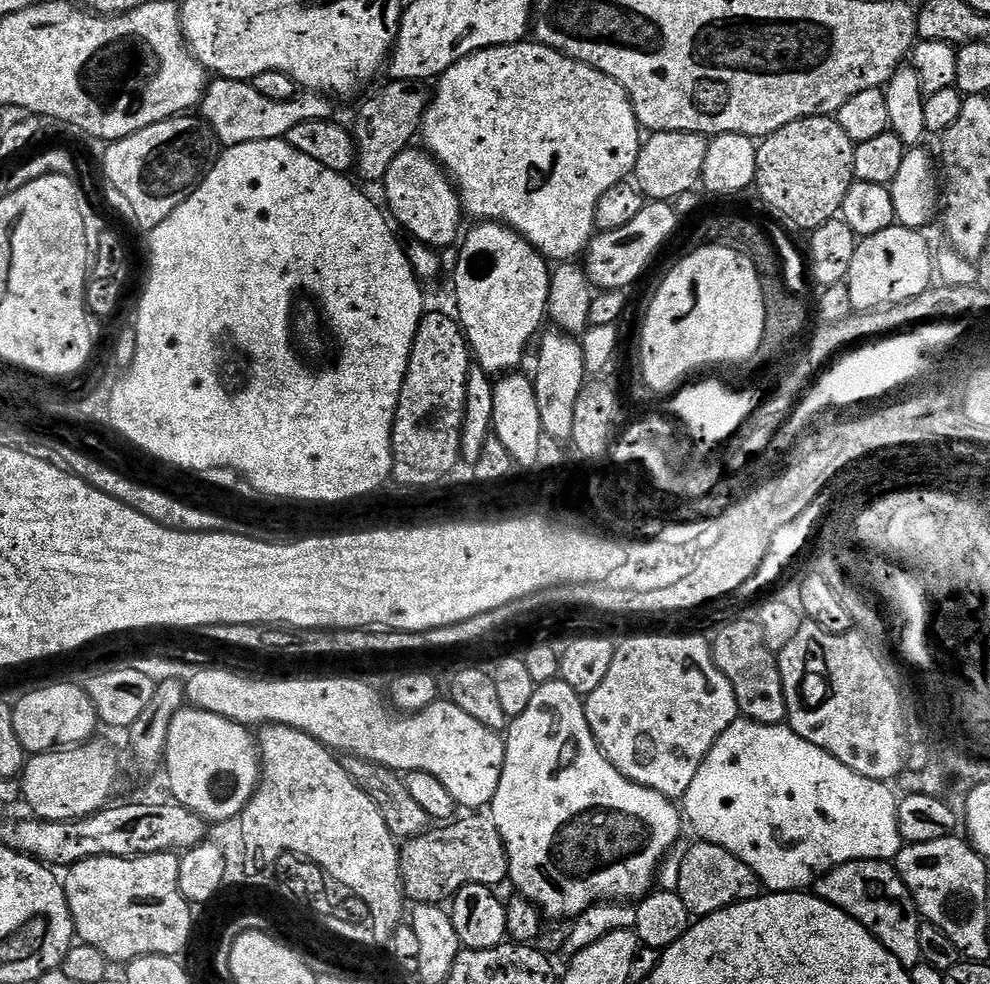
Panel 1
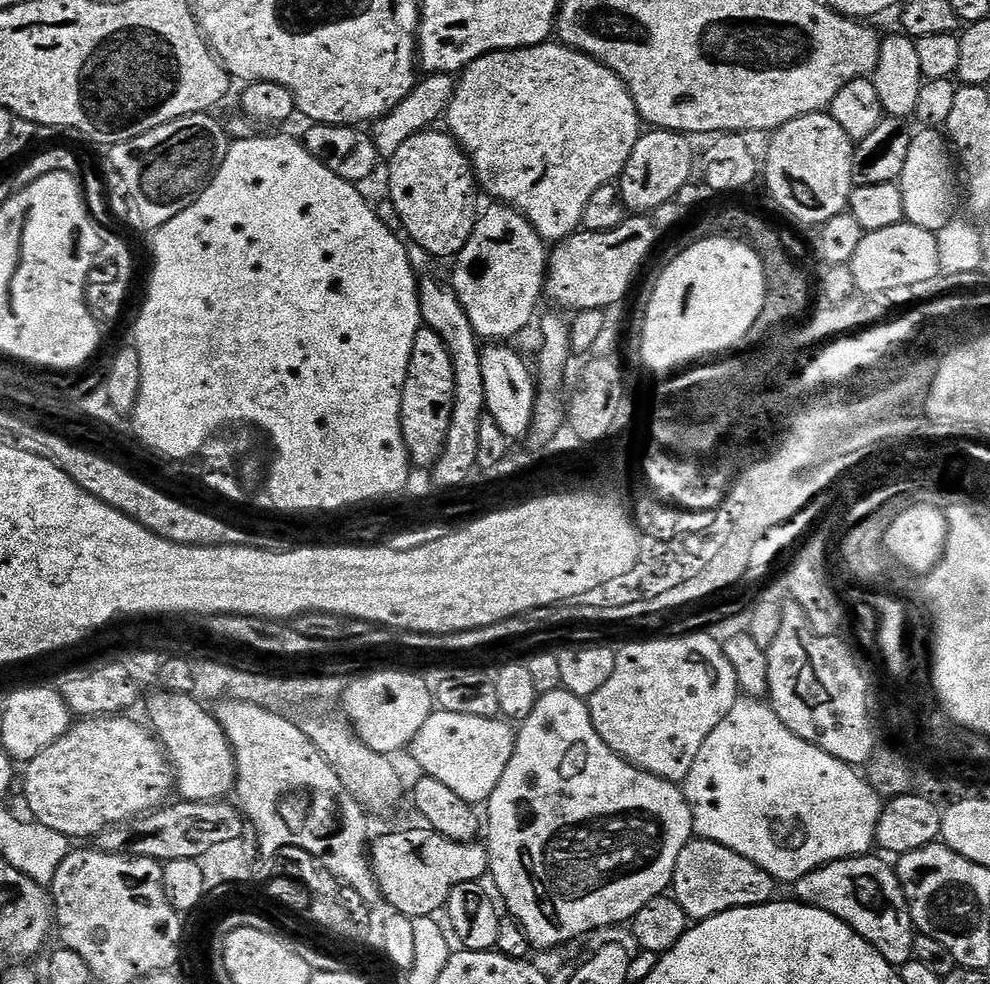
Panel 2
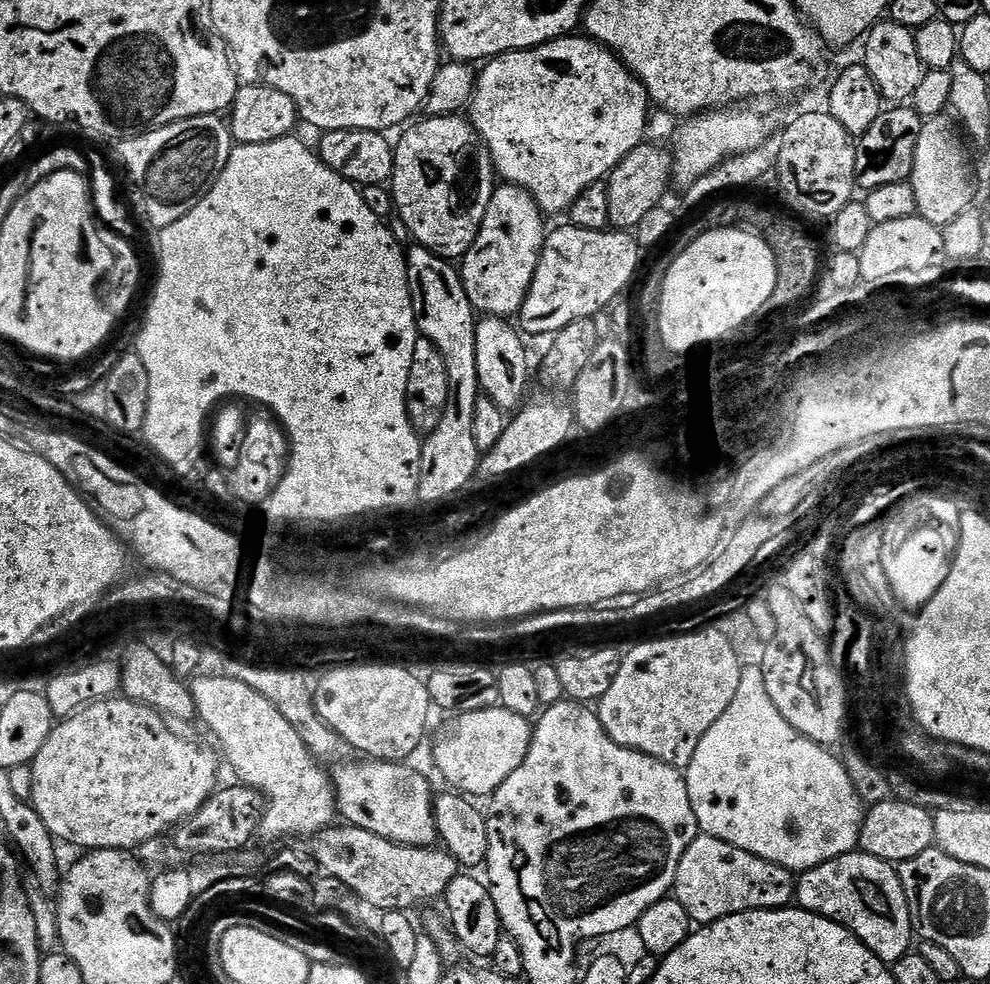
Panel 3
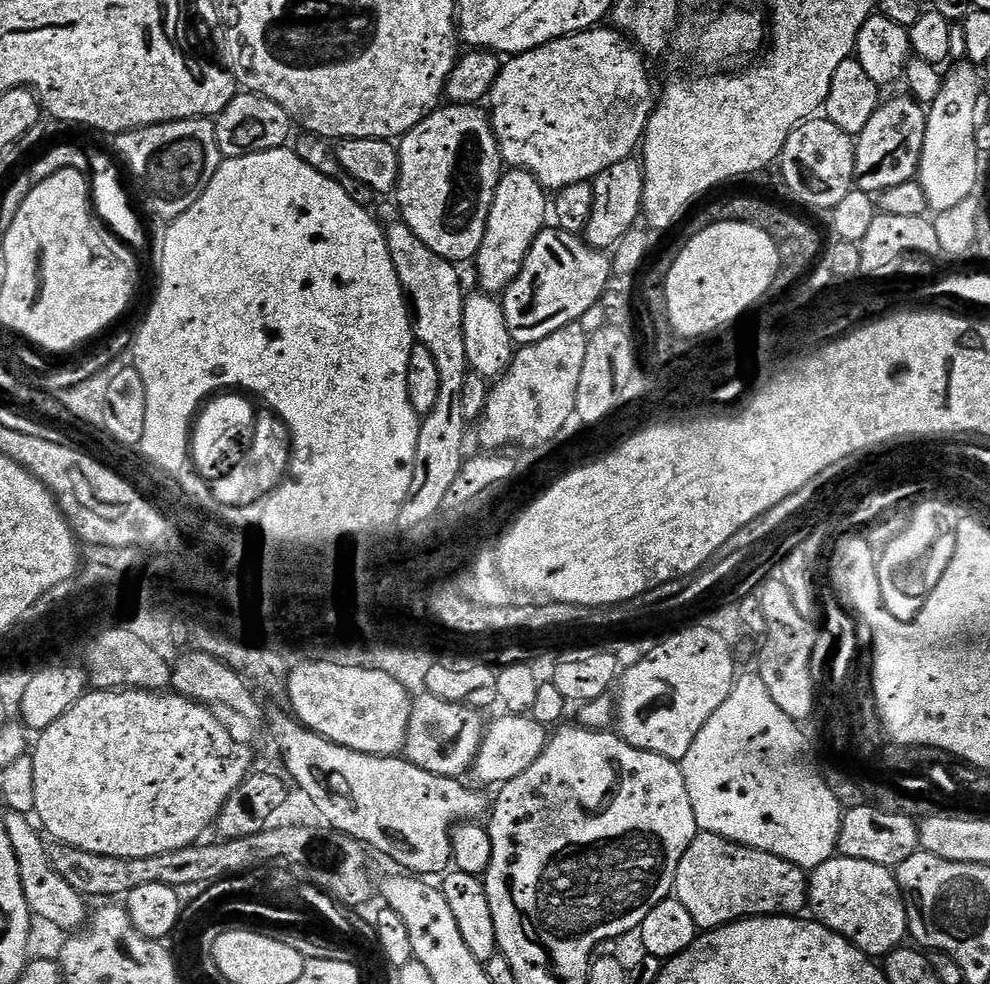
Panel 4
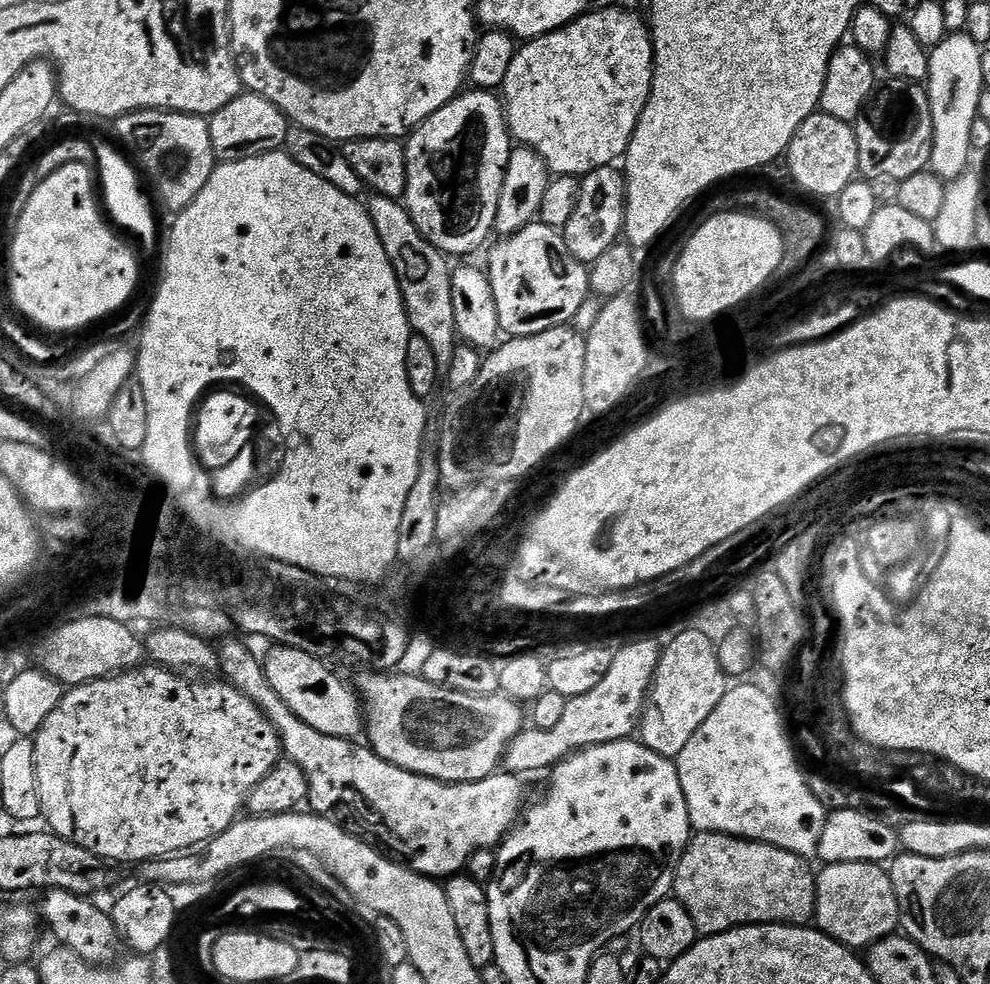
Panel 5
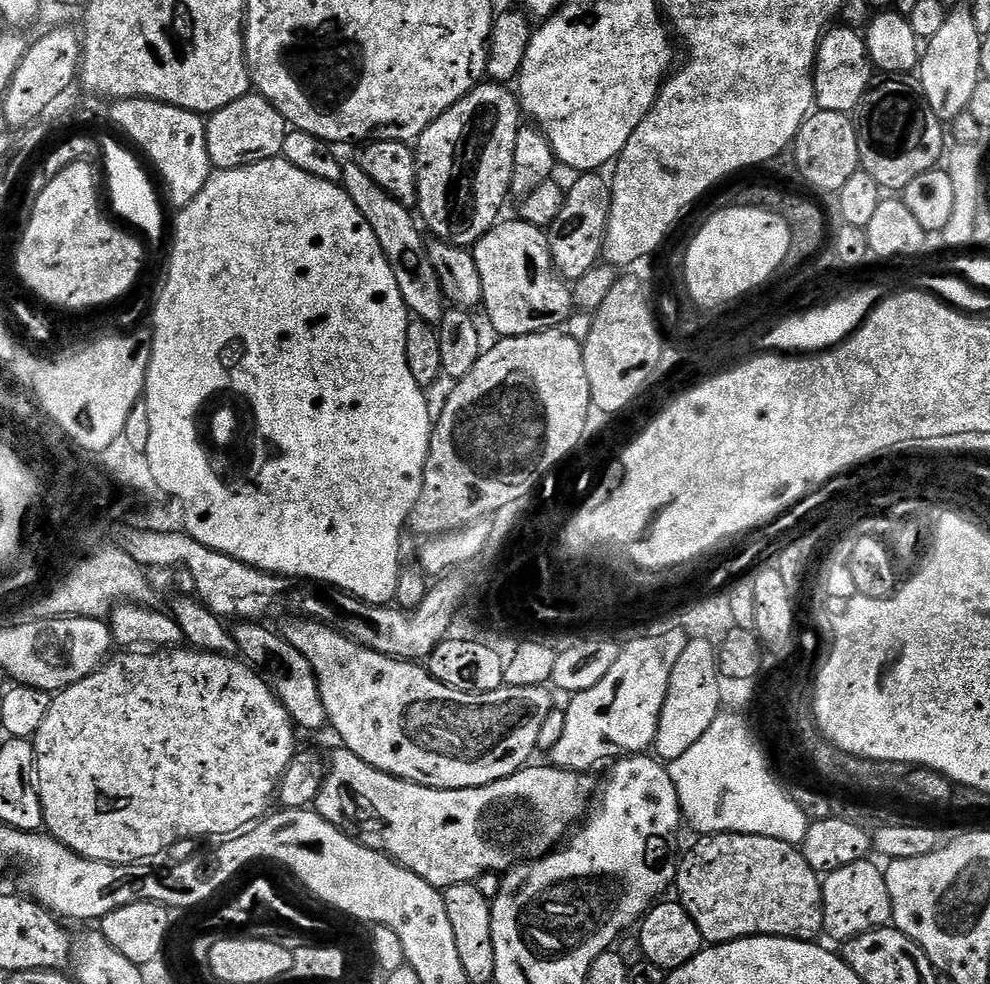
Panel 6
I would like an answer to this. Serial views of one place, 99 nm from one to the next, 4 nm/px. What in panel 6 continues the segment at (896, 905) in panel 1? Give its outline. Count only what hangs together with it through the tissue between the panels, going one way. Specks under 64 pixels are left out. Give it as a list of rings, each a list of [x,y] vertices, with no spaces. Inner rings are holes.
[[[868,858],[859,860],[823,877],[825,937],[847,942],[855,936],[872,932],[876,928],[887,928],[892,924],[892,903],[890,890],[886,890],[884,868],[870,861]]]

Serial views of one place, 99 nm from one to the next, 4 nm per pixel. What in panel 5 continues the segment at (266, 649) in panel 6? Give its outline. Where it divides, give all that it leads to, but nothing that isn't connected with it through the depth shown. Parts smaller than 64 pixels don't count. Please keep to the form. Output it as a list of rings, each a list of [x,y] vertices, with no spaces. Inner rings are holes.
[[[272,646],[268,656],[263,657],[266,678],[278,693],[278,698],[290,706],[306,726],[314,726],[322,734],[337,736],[343,740],[359,737],[366,728],[366,716],[362,711],[362,701],[355,687],[347,688],[323,659],[312,656],[306,650],[285,646]]]

